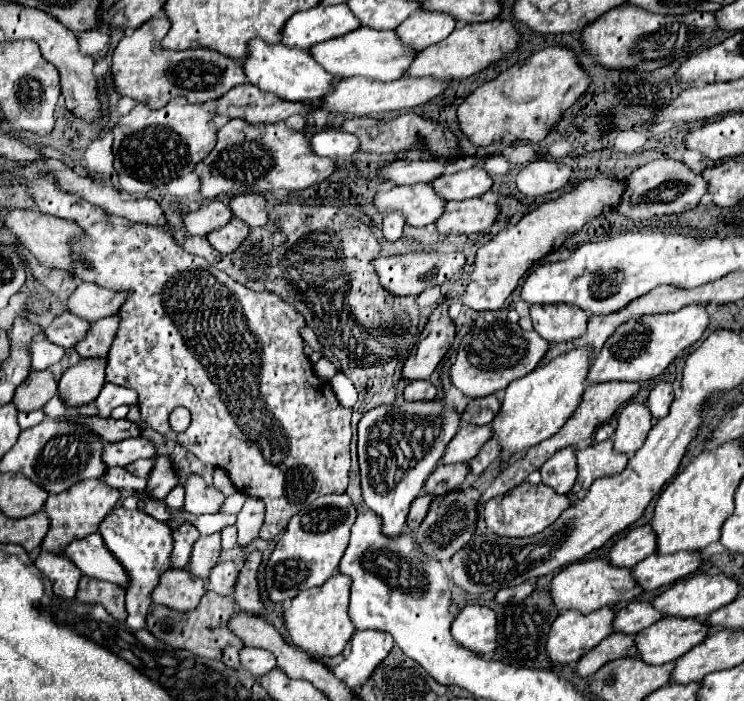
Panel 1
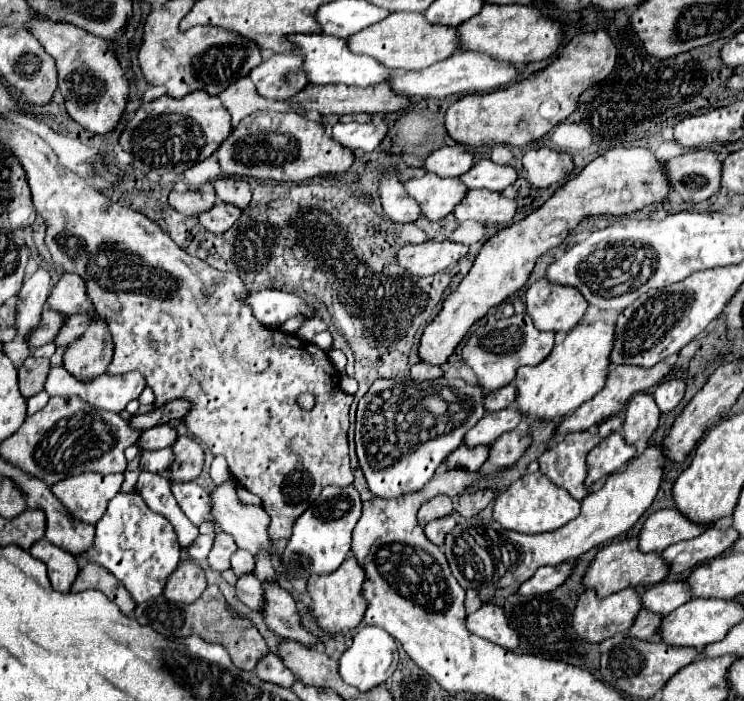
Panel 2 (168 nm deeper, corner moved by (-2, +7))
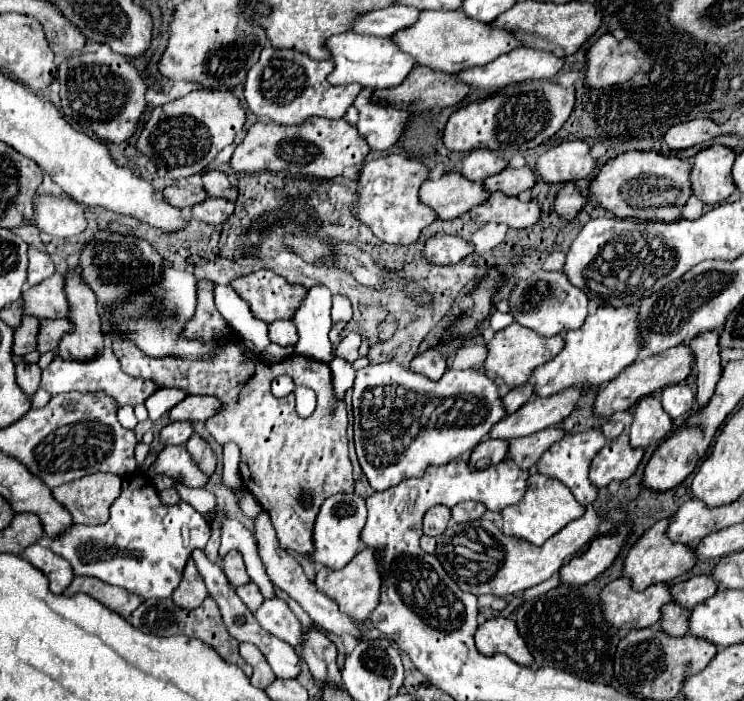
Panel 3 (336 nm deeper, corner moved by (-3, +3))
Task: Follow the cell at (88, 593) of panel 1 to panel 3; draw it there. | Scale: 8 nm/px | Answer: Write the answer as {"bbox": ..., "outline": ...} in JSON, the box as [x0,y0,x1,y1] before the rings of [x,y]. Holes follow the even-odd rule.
{"bbox":[64,577,144,619],"outline":[[[74,577],[70,587],[64,591],[64,595],[76,595],[76,593],[86,593],[86,595],[98,599],[102,605],[120,613],[124,619],[128,619],[128,615],[144,601],[142,597],[138,597],[126,589],[108,585],[94,577]]]}

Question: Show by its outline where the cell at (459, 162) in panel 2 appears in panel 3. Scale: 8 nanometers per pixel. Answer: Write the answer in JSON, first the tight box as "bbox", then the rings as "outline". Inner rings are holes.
{"bbox":[460,149,506,181],"outline":[[[474,149],[466,157],[460,159],[460,173],[470,181],[482,181],[488,175],[494,175],[506,167],[506,159],[488,151]]]}

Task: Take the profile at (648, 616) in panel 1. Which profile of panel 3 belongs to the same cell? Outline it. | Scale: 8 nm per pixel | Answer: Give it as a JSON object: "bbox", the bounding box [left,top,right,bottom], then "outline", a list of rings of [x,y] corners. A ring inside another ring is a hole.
{"bbox":[670,575,718,609],"outline":[[[708,575],[692,577],[692,579],[678,581],[678,583],[670,585],[672,603],[678,603],[684,609],[692,609],[694,605],[712,597],[716,591],[718,591],[718,585]]]}

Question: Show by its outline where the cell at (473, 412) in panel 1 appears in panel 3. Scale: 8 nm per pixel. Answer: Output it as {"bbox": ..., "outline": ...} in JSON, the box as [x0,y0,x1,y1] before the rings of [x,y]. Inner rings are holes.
{"bbox":[502,383,534,413],"outline":[[[530,383],[520,385],[520,387],[512,389],[512,391],[508,391],[508,393],[502,397],[504,409],[506,409],[508,413],[514,413],[518,407],[522,407],[522,405],[532,397],[532,393],[534,393],[534,389],[532,389]]]}

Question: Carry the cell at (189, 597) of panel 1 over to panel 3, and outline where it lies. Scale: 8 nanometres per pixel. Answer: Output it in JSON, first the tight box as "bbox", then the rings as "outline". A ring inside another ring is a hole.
{"bbox":[172,559,208,609],"outline":[[[190,559],[186,563],[186,569],[184,569],[180,585],[172,593],[172,601],[182,609],[196,609],[206,599],[206,595],[208,595],[208,591],[206,591],[204,579],[200,581],[200,573],[196,571],[196,565]]]}

